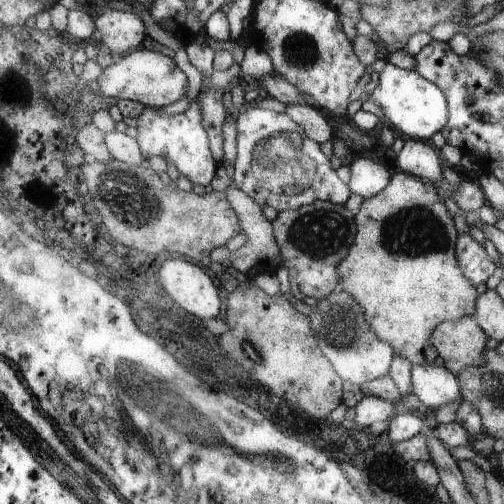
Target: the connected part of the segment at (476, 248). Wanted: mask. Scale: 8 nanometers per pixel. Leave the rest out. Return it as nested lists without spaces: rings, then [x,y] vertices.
[[[470,233],[459,234],[459,239],[455,242],[455,255],[464,274],[476,286],[486,282],[492,274],[495,274],[494,270],[497,270],[497,264],[488,258],[484,246],[474,240]]]

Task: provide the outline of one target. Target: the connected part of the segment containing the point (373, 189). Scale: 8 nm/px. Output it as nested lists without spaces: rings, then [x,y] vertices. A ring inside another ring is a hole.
[[[358,156],[349,169],[351,192],[360,194],[365,200],[382,192],[391,182],[390,170],[384,164],[378,164],[374,160],[366,160],[366,158]]]

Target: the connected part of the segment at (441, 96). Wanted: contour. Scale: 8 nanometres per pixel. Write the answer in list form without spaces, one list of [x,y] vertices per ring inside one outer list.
[[[386,62],[379,76],[379,84],[371,93],[372,100],[380,104],[386,112],[386,121],[400,134],[410,139],[431,140],[436,132],[442,132],[450,120],[447,95],[436,83],[423,77],[418,71],[401,69]]]

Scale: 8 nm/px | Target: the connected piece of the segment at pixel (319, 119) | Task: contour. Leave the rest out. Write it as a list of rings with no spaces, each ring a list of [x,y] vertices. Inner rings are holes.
[[[288,103],[284,112],[304,128],[313,141],[320,144],[333,138],[333,128],[327,118],[312,103]]]

